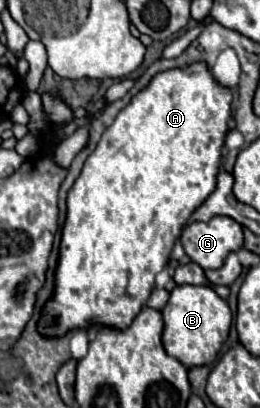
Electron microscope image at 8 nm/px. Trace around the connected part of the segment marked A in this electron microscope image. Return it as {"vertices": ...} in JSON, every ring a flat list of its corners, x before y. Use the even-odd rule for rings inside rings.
{"vertices":[[192,62,186,68,170,68,156,74,152,82,120,110,112,126,102,134,96,150,86,158,82,174,68,192,68,214,56,268,56,292,38,322,38,330,44,336,62,336,70,328,86,328,90,324,130,326,148,302,154,276,166,266,182,226,216,188,234,96,236,92,232,88,216,82,206,62]]}

